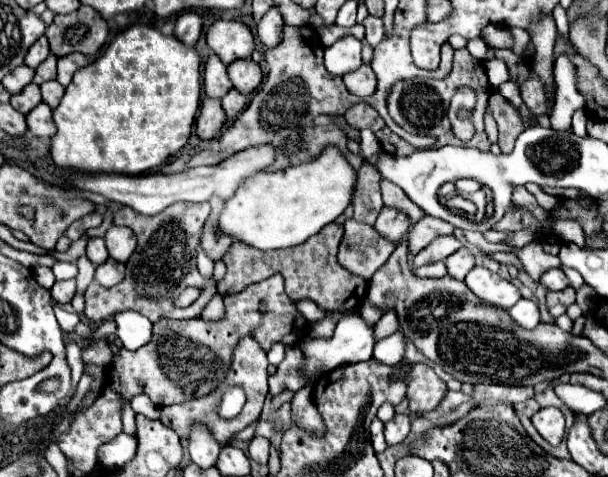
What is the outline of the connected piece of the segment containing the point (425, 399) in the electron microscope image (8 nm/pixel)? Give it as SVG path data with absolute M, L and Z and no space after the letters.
M410 363L408 371L398 371L394 379L406 381L408 401L412 413L430 413L434 411L448 393L446 383L434 373L426 363Z

